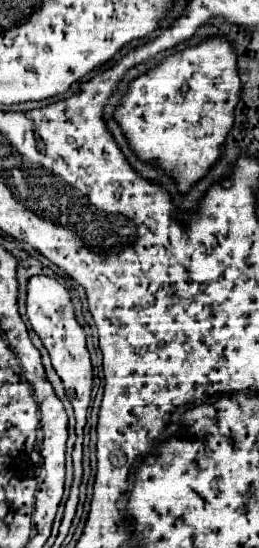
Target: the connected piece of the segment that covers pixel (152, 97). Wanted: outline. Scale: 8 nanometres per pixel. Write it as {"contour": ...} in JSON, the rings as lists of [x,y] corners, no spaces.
{"contour":[[[216,36],[166,58],[154,70],[136,78],[130,84],[128,94],[122,98],[114,118],[122,126],[132,150],[142,160],[158,162],[178,182],[180,192],[186,192],[220,158],[220,144],[224,144],[226,134],[232,126],[232,116],[238,100],[240,78],[236,68],[236,54],[222,36]]]}

